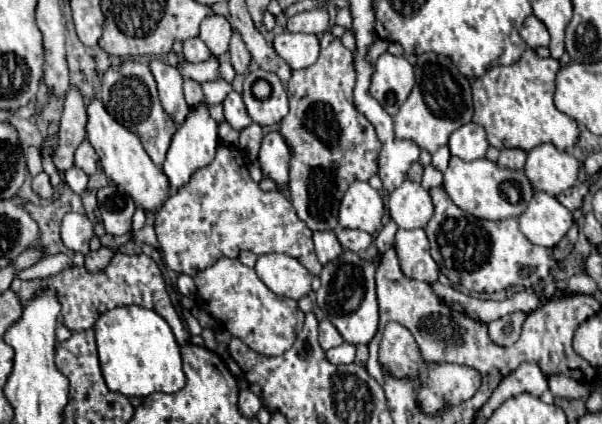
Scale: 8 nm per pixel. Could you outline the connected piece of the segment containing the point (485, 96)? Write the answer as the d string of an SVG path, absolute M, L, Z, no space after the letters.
M527 49L517 63L491 67L483 77L475 79L473 121L485 127L487 139L493 147L519 147L523 151L531 151L533 147L549 141L561 151L573 149L579 137L577 123L569 115L561 113L553 103L557 69L559 61L553 61L551 57L541 59L533 49Z

